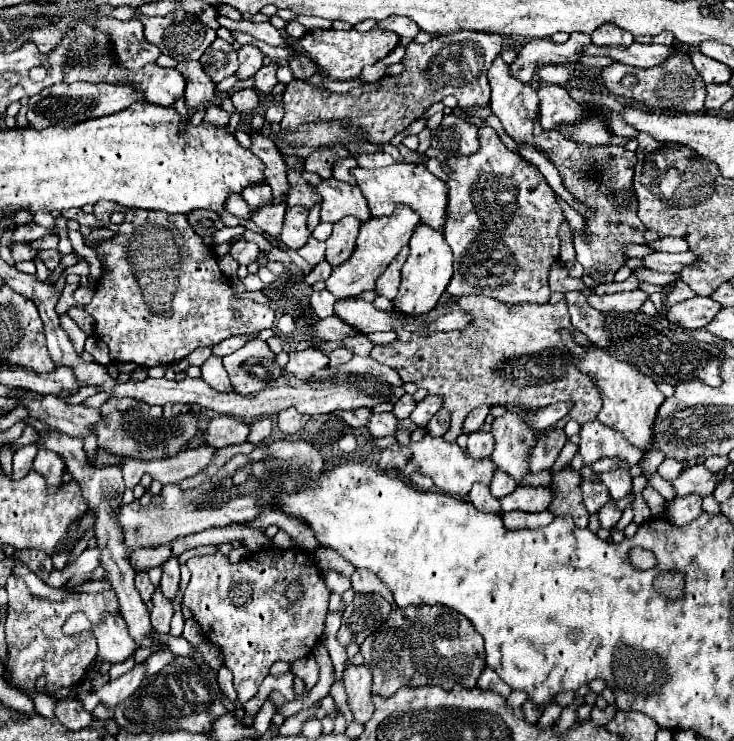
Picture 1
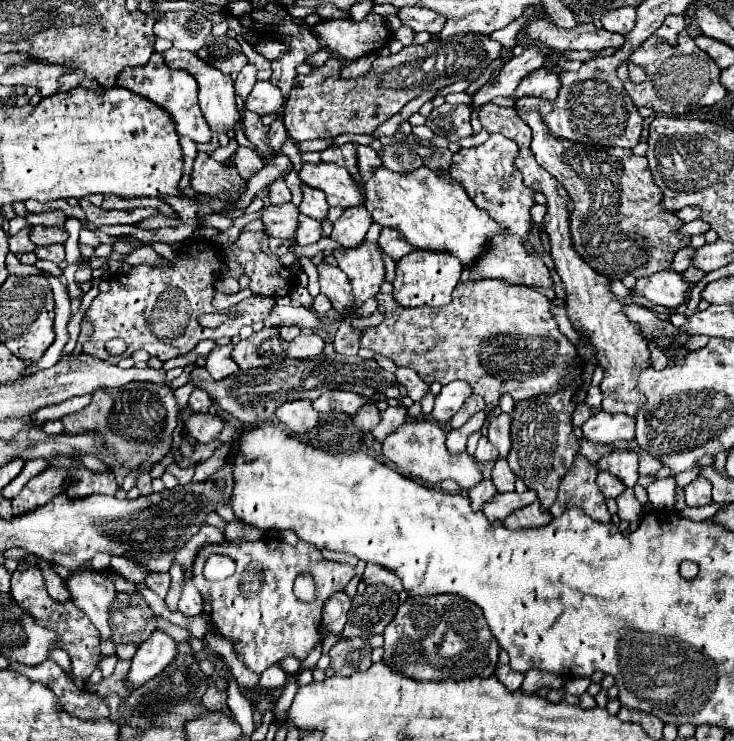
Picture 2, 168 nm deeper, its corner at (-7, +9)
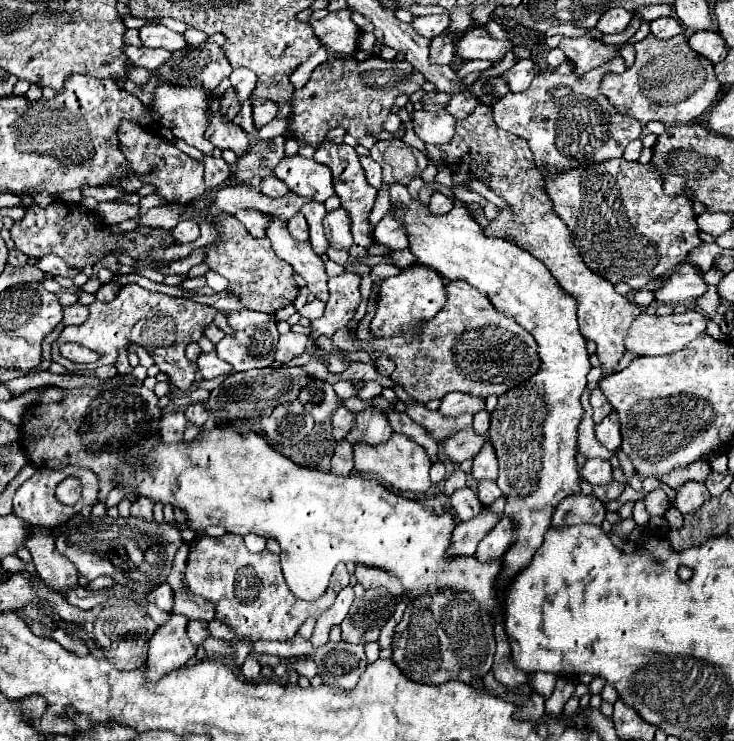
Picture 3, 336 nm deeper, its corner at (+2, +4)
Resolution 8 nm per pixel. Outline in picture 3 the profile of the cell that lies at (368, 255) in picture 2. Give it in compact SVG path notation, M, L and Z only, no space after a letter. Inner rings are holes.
M344 272L340 276L334 276L334 278L330 278L328 286L330 286L330 298L326 302L324 316L310 322L310 326L314 330L310 334L310 338L314 344L320 336L332 338L340 328L344 328L354 318L358 304L362 300L360 290L358 290L360 276L356 276L356 274Z

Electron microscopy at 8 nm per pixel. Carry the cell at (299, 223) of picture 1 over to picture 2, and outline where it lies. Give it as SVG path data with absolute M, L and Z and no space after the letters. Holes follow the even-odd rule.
M293 203L267 207L261 211L261 221L265 223L267 235L289 239L297 233L299 223L299 207Z

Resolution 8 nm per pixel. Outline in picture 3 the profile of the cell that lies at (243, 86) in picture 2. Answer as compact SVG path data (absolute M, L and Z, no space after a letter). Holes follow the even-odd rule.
M234 88L226 90L224 96L220 98L220 114L222 114L224 120L228 120L228 122L232 122L234 116L238 114L238 110L240 110L240 102L238 102L238 98L236 98L236 92L232 92L232 90L234 90Z

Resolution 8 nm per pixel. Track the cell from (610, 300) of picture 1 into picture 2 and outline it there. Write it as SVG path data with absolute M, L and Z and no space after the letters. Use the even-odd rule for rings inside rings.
M671 269L653 273L651 277L637 279L635 287L631 289L633 295L645 297L655 305L665 305L671 309L685 303L687 291L689 291L689 283L681 277L681 273L675 273Z

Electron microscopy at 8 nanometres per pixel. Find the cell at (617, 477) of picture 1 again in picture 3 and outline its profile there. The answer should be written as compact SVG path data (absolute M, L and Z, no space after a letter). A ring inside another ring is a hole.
M590 458L582 468L582 478L592 486L604 486L612 482L612 466L608 460Z

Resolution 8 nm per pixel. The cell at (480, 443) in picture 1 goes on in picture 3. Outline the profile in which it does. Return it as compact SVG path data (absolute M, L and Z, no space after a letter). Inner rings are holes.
M486 440L484 448L474 456L472 476L476 480L496 480L498 478L498 460L496 460L496 452L490 440Z

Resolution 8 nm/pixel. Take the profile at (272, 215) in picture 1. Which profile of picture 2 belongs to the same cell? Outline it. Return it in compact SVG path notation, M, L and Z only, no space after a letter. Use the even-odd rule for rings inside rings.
M275 181L271 185L271 191L269 191L269 201L271 205L283 205L283 203L289 203L291 201L291 191L287 189L285 181Z

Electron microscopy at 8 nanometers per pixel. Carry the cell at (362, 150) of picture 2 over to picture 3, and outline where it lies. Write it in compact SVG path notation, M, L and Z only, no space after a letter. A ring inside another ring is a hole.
M370 156L368 158L360 158L360 164L366 172L366 180L368 184L372 184L374 188L380 188L382 186L382 168L378 162L374 162Z

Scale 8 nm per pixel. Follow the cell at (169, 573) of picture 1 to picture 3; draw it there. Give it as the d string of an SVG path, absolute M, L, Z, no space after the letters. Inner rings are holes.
M190 620L188 636L190 636L192 644L200 646L208 638L208 622L204 622L204 620Z

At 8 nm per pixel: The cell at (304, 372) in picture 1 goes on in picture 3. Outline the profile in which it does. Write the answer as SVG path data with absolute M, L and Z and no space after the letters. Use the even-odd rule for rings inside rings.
M288 332L288 334L280 336L278 346L276 346L276 362L288 364L290 360L300 356L308 348L308 342L310 342L310 338L306 334Z

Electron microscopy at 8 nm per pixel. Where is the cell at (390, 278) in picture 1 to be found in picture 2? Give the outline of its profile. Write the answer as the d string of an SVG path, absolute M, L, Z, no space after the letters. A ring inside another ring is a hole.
M385 227L381 231L381 237L379 237L379 245L383 247L383 251L395 261L399 263L399 259L407 253L411 253L415 247L411 243L407 243L407 239L403 239L395 229L389 229Z

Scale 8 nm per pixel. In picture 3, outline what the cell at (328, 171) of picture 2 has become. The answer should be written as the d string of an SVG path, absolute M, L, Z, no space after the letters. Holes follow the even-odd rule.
M284 156L274 168L274 176L288 184L288 188L298 196L310 196L316 202L326 202L334 196L332 174L324 164L318 164L314 158Z

